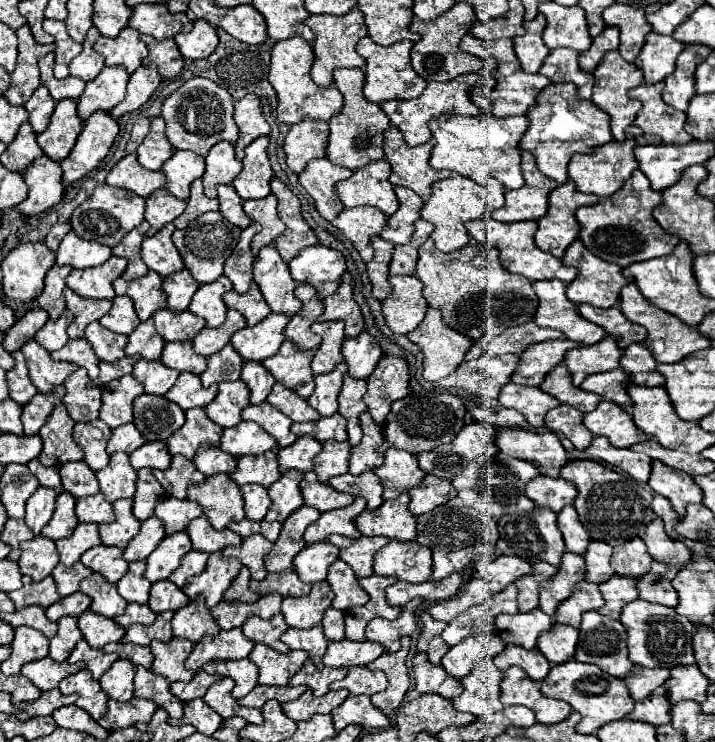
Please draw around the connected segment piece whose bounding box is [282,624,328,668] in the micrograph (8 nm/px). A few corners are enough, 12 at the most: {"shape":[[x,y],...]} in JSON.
{"shape":[[320,624],[308,630],[288,628],[282,642],[292,650],[308,652],[322,664],[328,638]]}

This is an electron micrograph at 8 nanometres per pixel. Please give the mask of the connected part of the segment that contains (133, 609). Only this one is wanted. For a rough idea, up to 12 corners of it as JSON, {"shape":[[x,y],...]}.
{"shape":[[128,604],[114,620],[124,628],[148,626],[156,614],[148,604]]}

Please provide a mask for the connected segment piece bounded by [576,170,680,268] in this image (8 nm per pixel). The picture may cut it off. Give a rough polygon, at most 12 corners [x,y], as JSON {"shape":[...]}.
{"shape":[[636,170],[578,208],[580,240],[622,268],[666,256],[680,238],[652,218],[662,192]]}

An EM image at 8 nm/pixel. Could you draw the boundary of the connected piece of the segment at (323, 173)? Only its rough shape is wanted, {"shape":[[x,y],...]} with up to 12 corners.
{"shape":[[318,158],[298,176],[322,218],[342,210],[336,184],[352,170]]}

